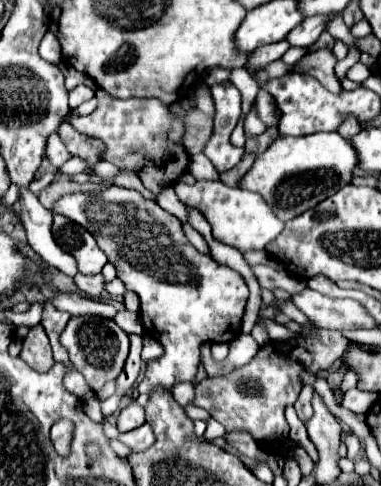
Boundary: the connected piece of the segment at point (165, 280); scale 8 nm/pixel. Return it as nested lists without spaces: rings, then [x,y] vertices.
[[[109,187],[91,195],[65,195],[53,209],[95,237],[109,263],[115,265],[123,285],[139,295],[139,315],[145,333],[165,349],[163,359],[147,365],[137,385],[139,393],[151,393],[153,389],[171,393],[175,383],[193,383],[201,343],[229,343],[235,333],[241,333],[241,317],[249,297],[245,279],[231,267],[219,265],[209,255],[199,253],[181,231],[181,221],[155,201],[145,199],[133,189]]]

